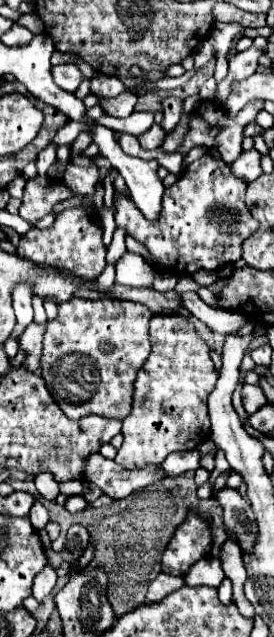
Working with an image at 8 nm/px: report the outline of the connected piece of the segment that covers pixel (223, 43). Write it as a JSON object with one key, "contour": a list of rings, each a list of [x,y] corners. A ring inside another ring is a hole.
{"contour":[[[215,22],[207,37],[207,41],[213,45],[216,51],[215,79],[217,79],[217,83],[227,75],[227,51],[232,46],[231,43],[233,43],[235,36],[242,31],[243,28],[236,23]]]}

